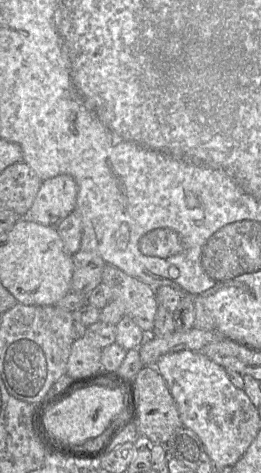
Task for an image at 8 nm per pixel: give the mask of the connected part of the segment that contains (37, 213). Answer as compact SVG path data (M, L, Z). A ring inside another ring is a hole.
M68 174L42 182L27 218L39 224L56 227L75 209L78 186Z

